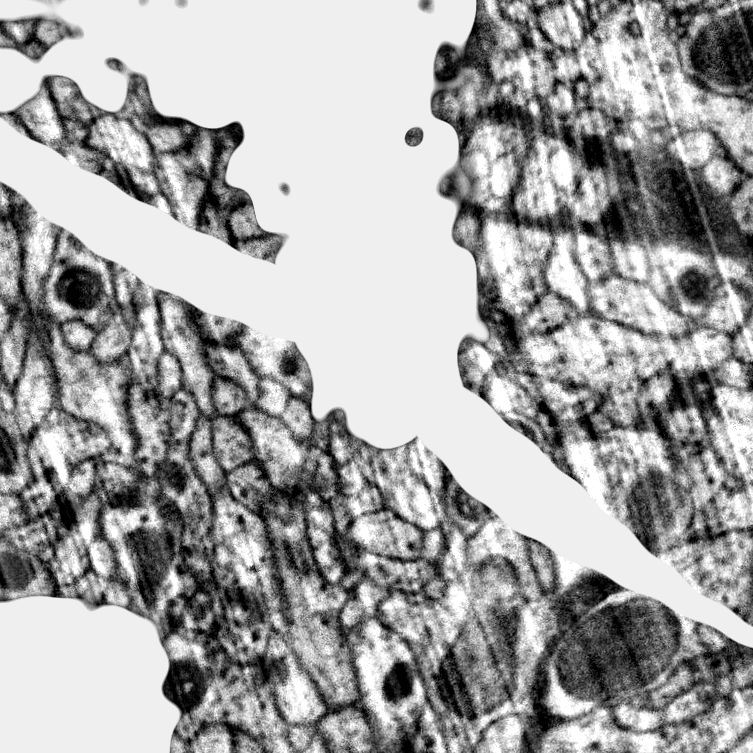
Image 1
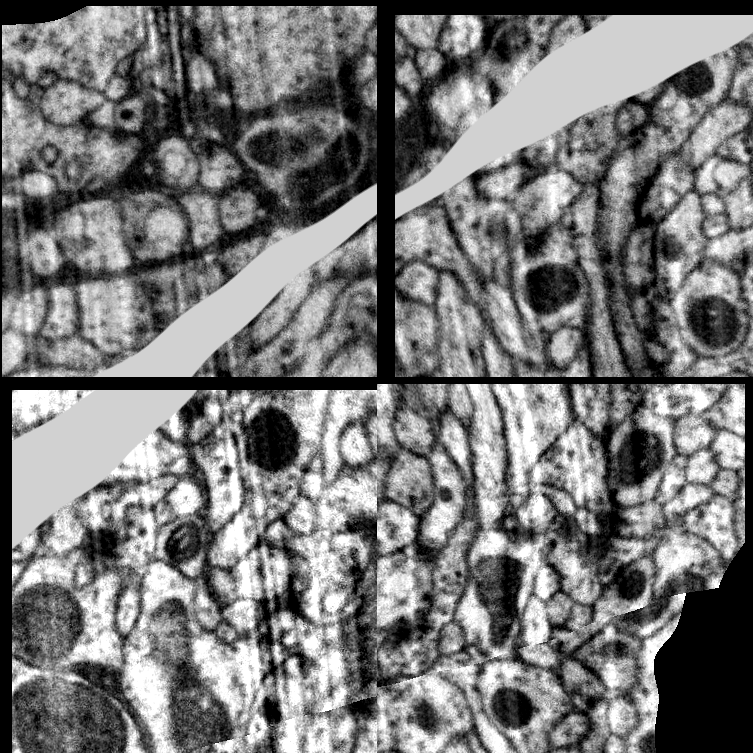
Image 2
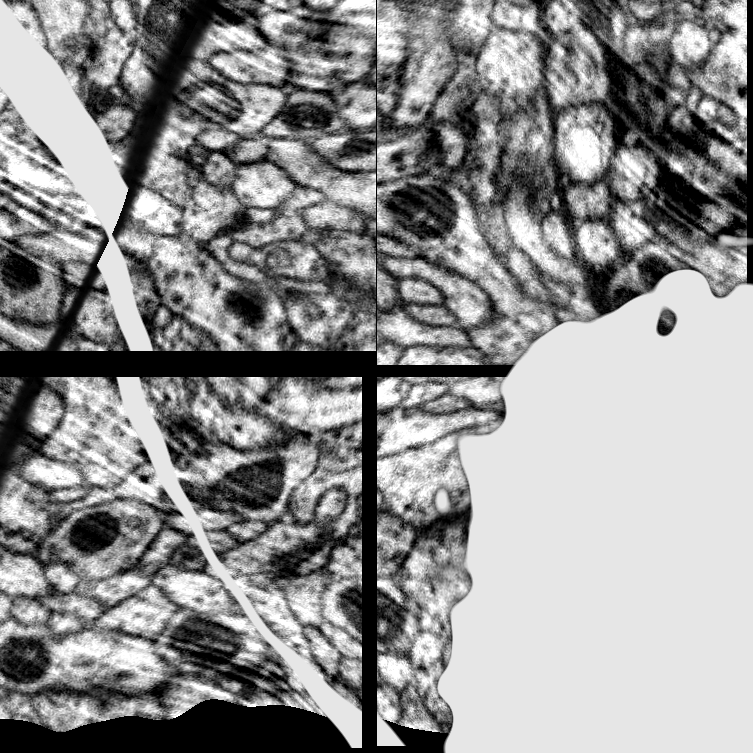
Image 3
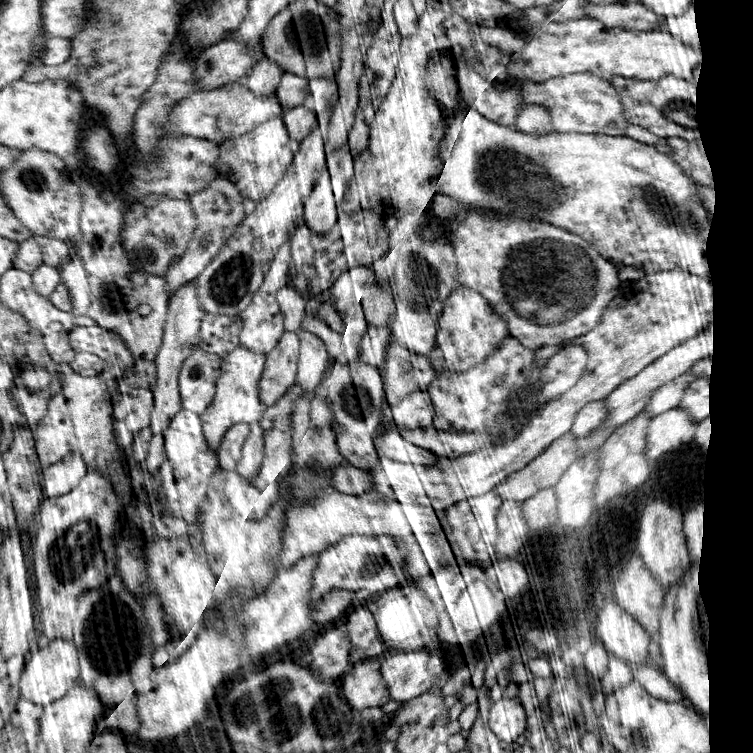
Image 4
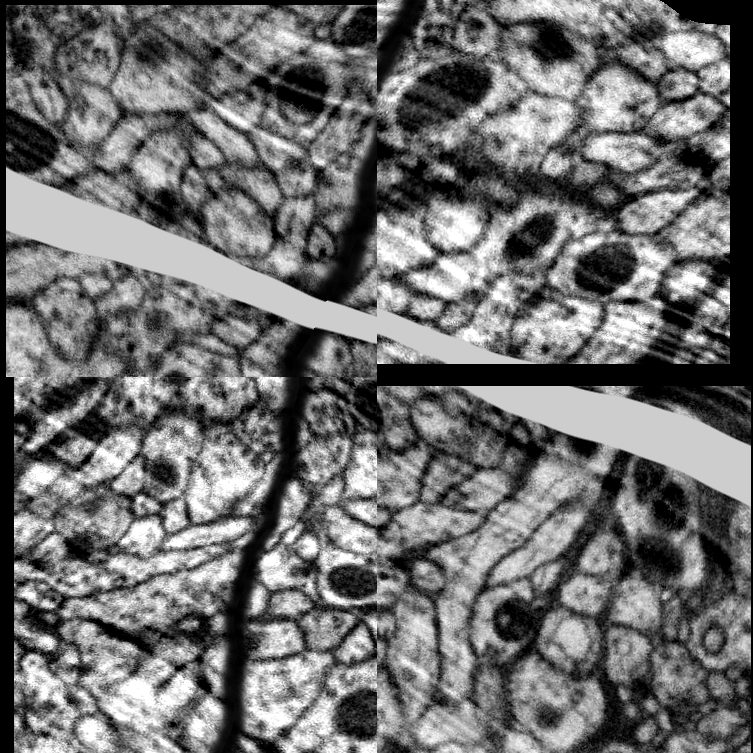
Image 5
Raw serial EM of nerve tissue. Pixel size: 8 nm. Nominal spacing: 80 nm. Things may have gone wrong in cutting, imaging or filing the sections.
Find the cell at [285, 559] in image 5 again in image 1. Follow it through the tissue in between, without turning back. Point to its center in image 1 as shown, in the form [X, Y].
[385, 534]

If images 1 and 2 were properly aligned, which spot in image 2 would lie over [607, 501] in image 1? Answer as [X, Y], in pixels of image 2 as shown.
[97, 615]

